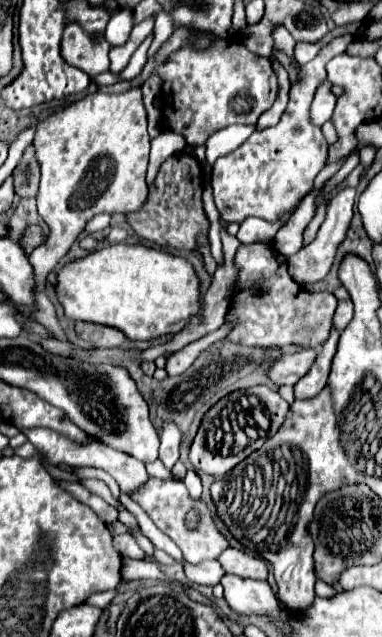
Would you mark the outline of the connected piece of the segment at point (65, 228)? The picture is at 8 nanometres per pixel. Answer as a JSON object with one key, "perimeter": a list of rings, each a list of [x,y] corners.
{"perimeter":[[[131,88],[129,92],[123,92],[123,94],[103,94],[103,92],[87,94],[85,98],[67,104],[65,108],[53,112],[51,116],[47,116],[45,120],[37,124],[35,140],[33,140],[33,146],[37,150],[39,170],[41,170],[37,210],[43,222],[49,226],[49,234],[47,234],[47,240],[29,254],[31,264],[35,266],[35,278],[39,282],[39,310],[35,314],[29,314],[29,310],[21,306],[19,310],[27,314],[31,320],[51,330],[57,340],[67,340],[67,338],[57,322],[53,302],[43,292],[45,278],[57,266],[59,258],[69,250],[73,240],[81,234],[81,230],[93,216],[103,214],[103,212],[127,214],[127,210],[137,210],[139,202],[147,198],[145,174],[147,174],[147,162],[149,162],[149,134],[147,134],[147,122],[143,122],[143,118],[147,118],[147,114],[141,102],[141,90]]]}

